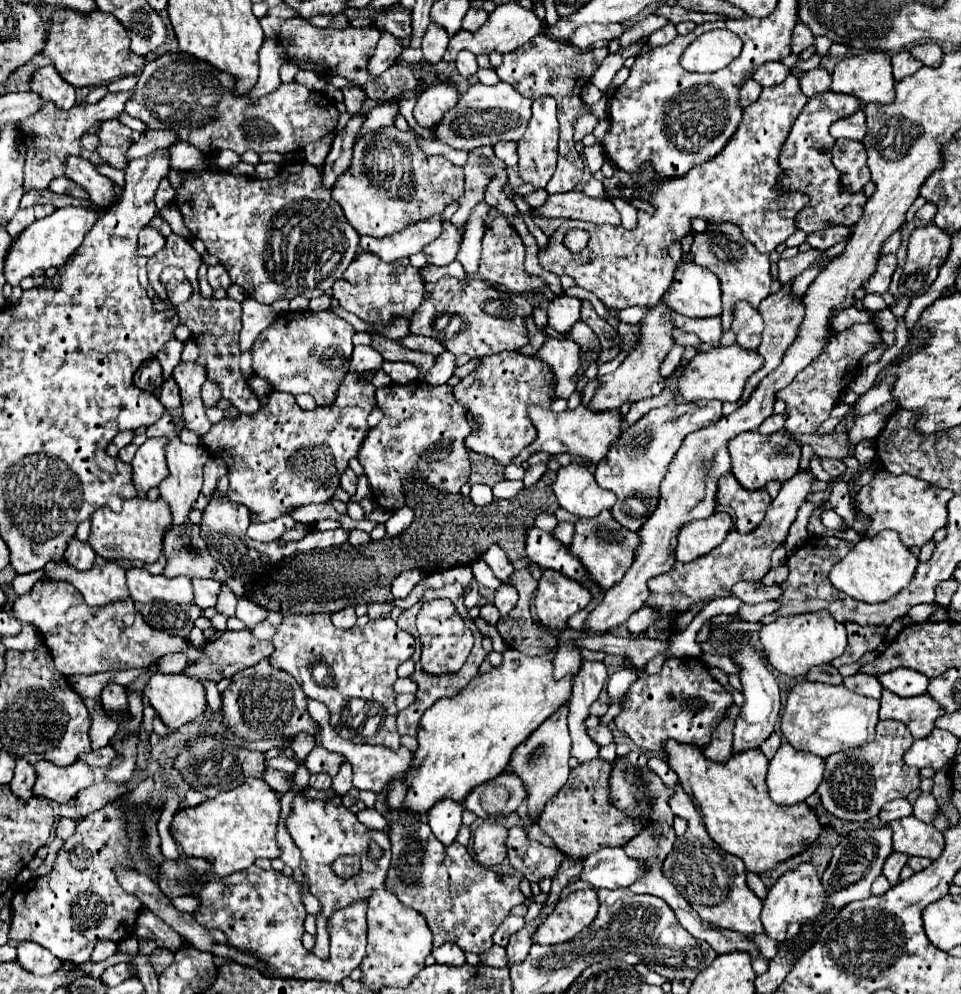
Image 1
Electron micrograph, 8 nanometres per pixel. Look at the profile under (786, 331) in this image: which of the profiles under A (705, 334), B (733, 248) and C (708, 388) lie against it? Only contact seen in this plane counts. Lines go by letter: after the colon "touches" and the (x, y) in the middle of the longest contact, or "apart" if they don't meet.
A: apart
B: touches (762, 300)
C: touches (752, 374)

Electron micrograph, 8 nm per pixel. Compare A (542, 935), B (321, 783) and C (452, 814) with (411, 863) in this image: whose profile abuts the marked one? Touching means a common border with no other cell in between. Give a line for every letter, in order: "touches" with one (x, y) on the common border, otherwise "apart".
A: apart
B: apart
C: touches (436, 837)

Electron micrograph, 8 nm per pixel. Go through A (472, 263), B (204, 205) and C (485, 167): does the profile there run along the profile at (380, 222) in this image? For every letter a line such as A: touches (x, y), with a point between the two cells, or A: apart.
A: apart
B: touches (343, 212)
C: touches (463, 183)

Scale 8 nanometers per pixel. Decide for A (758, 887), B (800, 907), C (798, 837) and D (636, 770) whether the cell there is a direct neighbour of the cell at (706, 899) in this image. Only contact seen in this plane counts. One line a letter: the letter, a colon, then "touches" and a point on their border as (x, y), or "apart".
A: touches (751, 889)
B: touches (760, 918)
C: touches (701, 817)
D: touches (688, 902)

